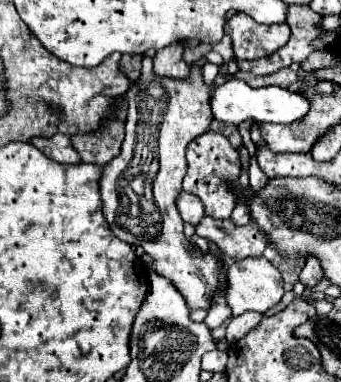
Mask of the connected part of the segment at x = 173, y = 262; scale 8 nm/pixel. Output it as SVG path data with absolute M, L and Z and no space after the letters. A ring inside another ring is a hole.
M144 59L138 81L134 81L134 85L126 93L128 119L122 151L108 165L104 165L100 179L104 217L112 233L128 245L140 245L144 253L152 257L148 271L158 271L158 275L170 279L170 283L178 287L190 309L210 309L212 297L218 291L226 291L226 267L222 259L212 251L202 253L200 247L192 247L182 231L182 217L178 215L178 209L174 205L178 193L182 191L182 179L186 175L186 147L192 139L206 133L214 119L210 111L210 91L212 87L202 79L200 65L190 65L188 79L166 79L154 75L150 59Z

